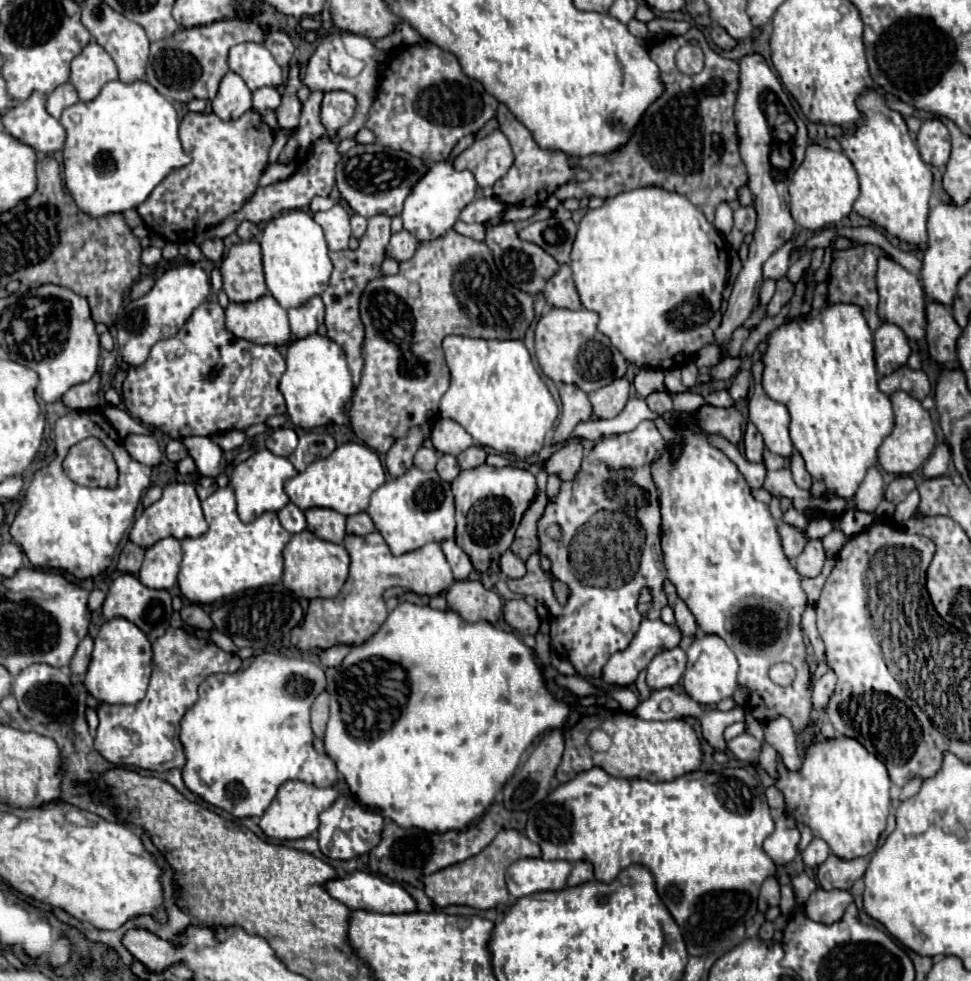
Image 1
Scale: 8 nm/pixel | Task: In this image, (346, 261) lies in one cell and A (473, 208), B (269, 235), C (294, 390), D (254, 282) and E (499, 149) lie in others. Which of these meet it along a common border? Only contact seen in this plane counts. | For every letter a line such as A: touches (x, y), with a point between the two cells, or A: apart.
A: apart
B: touches (330, 274)
C: touches (345, 358)
D: apart
E: apart

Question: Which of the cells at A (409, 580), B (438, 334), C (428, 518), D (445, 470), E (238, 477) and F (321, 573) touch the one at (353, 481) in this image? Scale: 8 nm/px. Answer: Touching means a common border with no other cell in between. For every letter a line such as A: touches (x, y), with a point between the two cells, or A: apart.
A: apart
B: touches (371, 448)
C: touches (373, 493)
D: apart
E: touches (283, 486)
F: apart

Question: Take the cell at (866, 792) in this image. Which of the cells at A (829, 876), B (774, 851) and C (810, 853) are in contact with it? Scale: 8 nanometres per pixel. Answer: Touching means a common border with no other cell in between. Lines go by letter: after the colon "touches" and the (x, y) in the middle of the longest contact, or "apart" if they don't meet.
A: touches (848, 858)
B: touches (792, 818)
C: touches (824, 841)

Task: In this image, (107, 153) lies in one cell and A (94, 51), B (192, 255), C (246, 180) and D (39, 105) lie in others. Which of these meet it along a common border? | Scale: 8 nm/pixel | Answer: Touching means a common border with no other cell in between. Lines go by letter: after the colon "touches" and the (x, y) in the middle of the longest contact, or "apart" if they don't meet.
A: touches (98, 92)
B: apart
C: touches (173, 169)
D: touches (65, 134)

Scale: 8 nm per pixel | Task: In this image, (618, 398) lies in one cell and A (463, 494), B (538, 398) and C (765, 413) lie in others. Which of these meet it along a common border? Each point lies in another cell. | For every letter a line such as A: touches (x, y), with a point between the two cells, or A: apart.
A: apart
B: apart
C: apart

